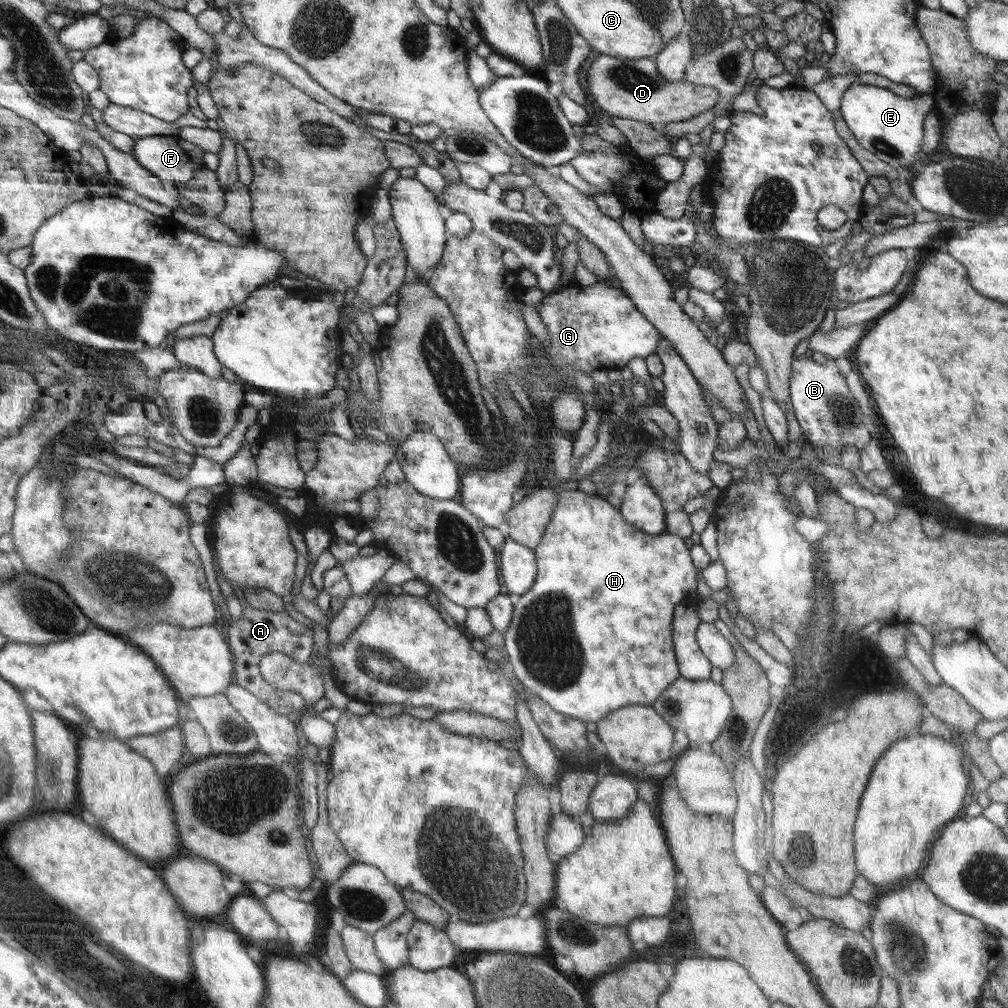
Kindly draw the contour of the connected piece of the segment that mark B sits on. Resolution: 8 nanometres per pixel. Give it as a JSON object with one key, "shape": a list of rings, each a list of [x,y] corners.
{"shape":[[[801,356],[791,364],[789,395],[793,414],[797,418],[807,443],[812,446],[822,446],[826,452],[841,452],[846,446],[854,446],[860,452],[870,447],[870,432],[862,421],[862,411],[858,409],[856,398],[850,393],[846,378],[840,370],[835,373],[832,368],[816,363],[810,356]]]}

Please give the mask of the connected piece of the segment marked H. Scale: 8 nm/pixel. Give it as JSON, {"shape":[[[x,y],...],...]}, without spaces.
{"shape":[[[559,487],[559,504],[555,508],[552,522],[548,524],[541,543],[533,549],[537,557],[537,578],[530,592],[520,595],[515,603],[513,615],[508,628],[502,632],[504,638],[503,650],[508,656],[508,662],[513,676],[534,694],[542,697],[553,709],[566,716],[588,722],[598,722],[603,716],[626,705],[651,704],[666,688],[681,676],[673,649],[672,627],[673,616],[677,604],[685,598],[697,595],[696,574],[699,568],[694,566],[688,546],[683,538],[675,534],[663,532],[651,535],[642,532],[625,521],[621,511],[608,503],[605,497],[590,492],[577,490],[564,491]]]}

